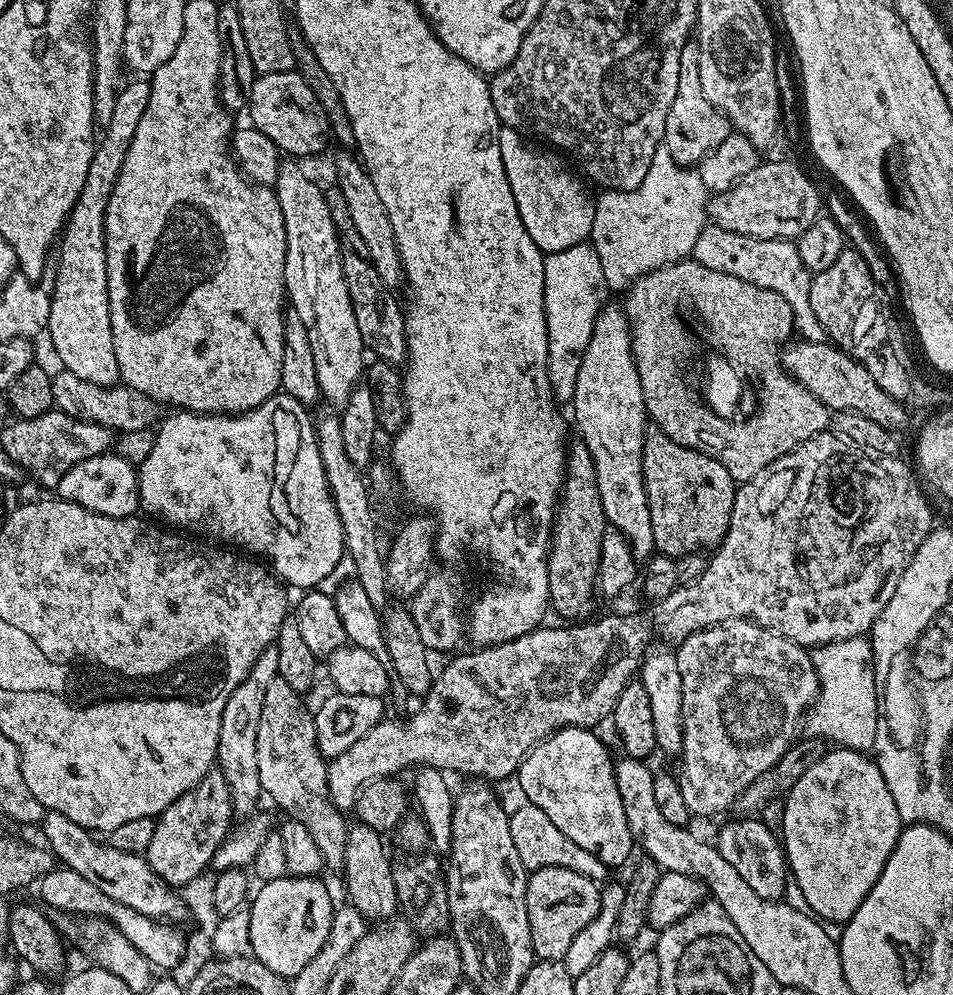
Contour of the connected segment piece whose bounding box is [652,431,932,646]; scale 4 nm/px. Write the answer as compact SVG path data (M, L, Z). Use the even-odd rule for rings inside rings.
M827 431L820 432L814 438L807 440L805 444L797 446L793 452L786 453L782 459L775 460L772 467L763 476L751 482L741 483L736 489L734 510L730 514L728 533L724 535L722 543L711 553L706 566L706 574L702 574L702 578L698 578L698 582L681 584L666 598L655 601L656 609L652 612L652 620L656 623L657 630L666 639L679 642L690 638L690 634L712 628L716 624L725 624L727 620L735 618L752 620L756 624L762 625L763 628L771 628L778 635L805 646L819 646L871 633L873 622L878 618L878 614L882 614L886 602L890 602L890 598L894 598L894 590L898 586L898 582L905 579L912 560L918 555L920 549L925 547L930 536L928 531L932 528L932 508L928 505L923 490L920 489L921 481L918 479L917 473L915 471L912 473L902 461L903 459L900 458L890 456L877 458L867 452L861 452L859 448L853 448L840 436L834 436L831 431ZM826 546L830 546L830 570L834 574L834 582L840 582L840 584L804 584L796 570L796 566L798 566L794 562L796 556L824 554Z

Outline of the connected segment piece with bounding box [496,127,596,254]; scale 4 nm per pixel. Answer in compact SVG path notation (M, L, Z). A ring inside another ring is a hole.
M501 127L496 138L522 226L526 226L526 234L534 238L541 252L570 250L570 246L583 244L591 237L596 201L588 197L587 190L580 185L581 177L576 177L555 151L539 143L531 144L527 138L523 131L506 127Z

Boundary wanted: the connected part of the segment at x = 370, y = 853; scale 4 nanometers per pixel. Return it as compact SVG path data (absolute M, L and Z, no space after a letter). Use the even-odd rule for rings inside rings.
M356 822L346 834L346 854L344 855L344 884L348 887L348 896L353 907L356 907L365 921L387 922L397 915L398 901L394 890L393 857L388 857L384 849L385 837L375 832L370 826Z

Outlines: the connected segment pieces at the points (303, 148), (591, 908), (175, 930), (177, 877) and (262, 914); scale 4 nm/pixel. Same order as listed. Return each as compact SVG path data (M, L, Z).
M295 70L257 75L246 112L252 115L251 127L262 130L262 134L266 134L266 138L270 138L281 153L292 158L312 156L322 151L324 136L326 140L329 135L328 119L318 98L314 98L314 90L310 90L310 86Z
M562 866L533 868L526 886L526 910L530 918L530 938L536 960L563 960L570 942L599 912L601 885Z
M63 866L53 867L51 872L47 872L39 880L39 888L40 896L45 900L43 903L49 909L57 908L57 913L71 914L76 918L99 918L110 922L126 938L126 942L130 942L130 946L134 946L134 950L141 952L157 969L179 969L186 953L186 936L180 933L179 927L151 920L146 918L146 914L138 914L138 910L130 910L130 906L122 906L122 902L114 902L114 898L102 894L102 890L97 890L87 878L82 878L78 870Z
M219 770L208 772L182 798L178 798L156 820L154 838L146 859L150 870L166 883L180 890L196 875L211 865L216 848L234 827L234 813L230 802L230 786Z
M285 874L279 876L277 880L265 880L259 887L257 892L255 889L250 900L250 907L247 909L250 922L251 955L263 962L270 970L274 970L274 974L294 978L300 973L302 966L306 966L306 962L310 962L310 958L314 958L314 954L318 954L318 950L322 950L322 946L330 934L334 911L332 896L328 893L327 886L316 876Z

